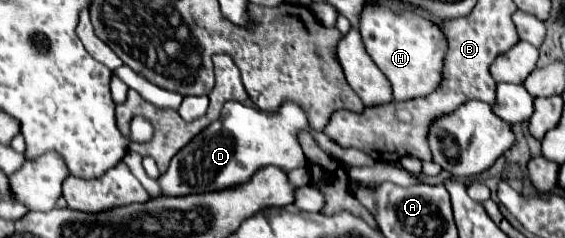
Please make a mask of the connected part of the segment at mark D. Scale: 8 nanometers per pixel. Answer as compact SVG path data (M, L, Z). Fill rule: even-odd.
M227 101L223 113L225 113L225 129L221 119L217 119L189 147L185 147L171 159L167 173L163 173L157 179L165 195L183 197L193 193L223 191L247 183L261 167L267 165L275 165L283 171L293 171L305 165L305 155L301 151L301 145L297 143L297 131L299 129L311 131L311 129L307 127L307 119L301 107L285 103L275 115L255 111L237 101Z

